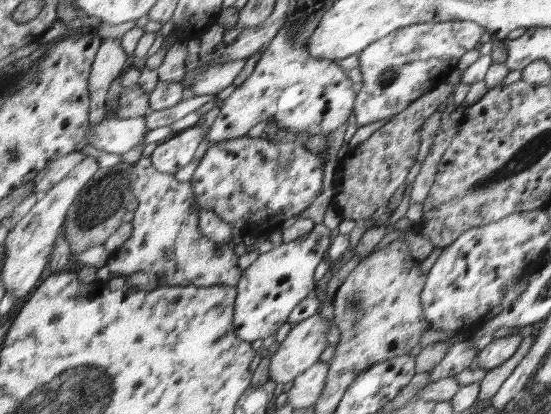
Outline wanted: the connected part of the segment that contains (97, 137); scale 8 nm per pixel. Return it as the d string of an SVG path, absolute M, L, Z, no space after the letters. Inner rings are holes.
M146 114L123 119L111 115L98 128L90 128L84 141L108 153L124 154L138 145L148 132Z

